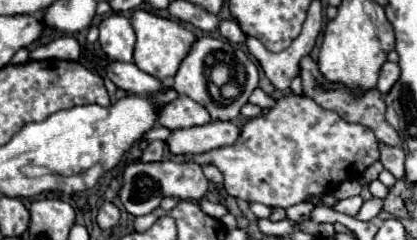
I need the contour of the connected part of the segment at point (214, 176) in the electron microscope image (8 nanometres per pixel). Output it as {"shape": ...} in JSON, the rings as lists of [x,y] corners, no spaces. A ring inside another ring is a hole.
{"shape":[[[207,165],[207,167],[203,167],[203,173],[205,173],[205,177],[209,179],[209,183],[213,183],[213,185],[217,187],[217,191],[223,189],[223,175],[221,175],[221,171],[219,171],[217,167]]]}

